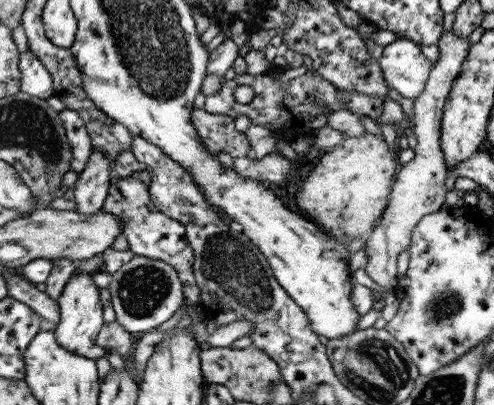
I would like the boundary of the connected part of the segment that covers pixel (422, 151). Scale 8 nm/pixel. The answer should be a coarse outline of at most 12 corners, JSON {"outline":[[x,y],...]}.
{"outline":[[452,30],[412,105],[414,157],[364,241],[365,274],[397,292],[395,257],[452,199],[440,120],[468,39]]}

